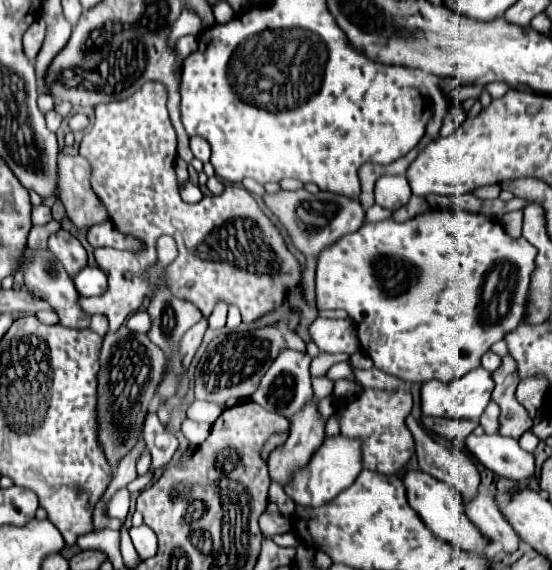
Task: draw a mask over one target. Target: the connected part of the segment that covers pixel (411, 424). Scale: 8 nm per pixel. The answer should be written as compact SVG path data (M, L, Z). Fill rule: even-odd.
M412 415L406 419L406 425L416 441L420 469L438 481L448 483L464 501L470 501L478 493L480 485L480 473L472 459L464 451L452 453L450 449L436 443Z

